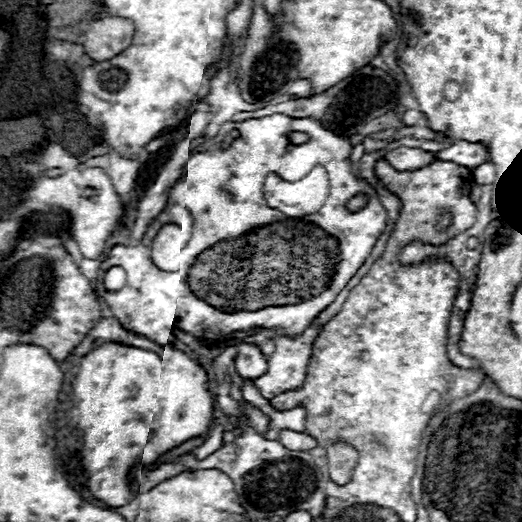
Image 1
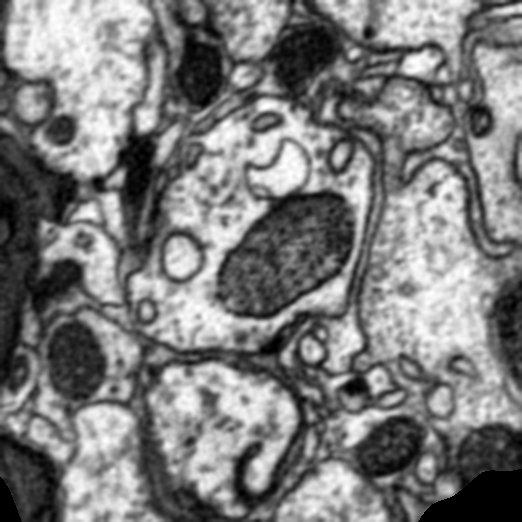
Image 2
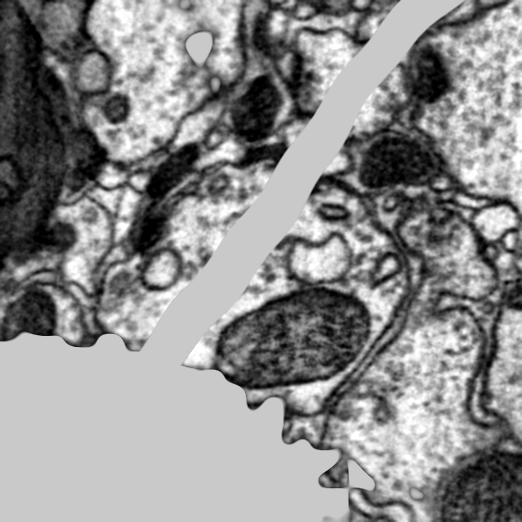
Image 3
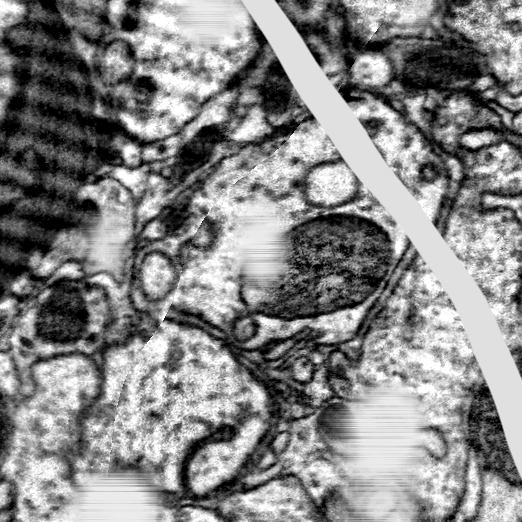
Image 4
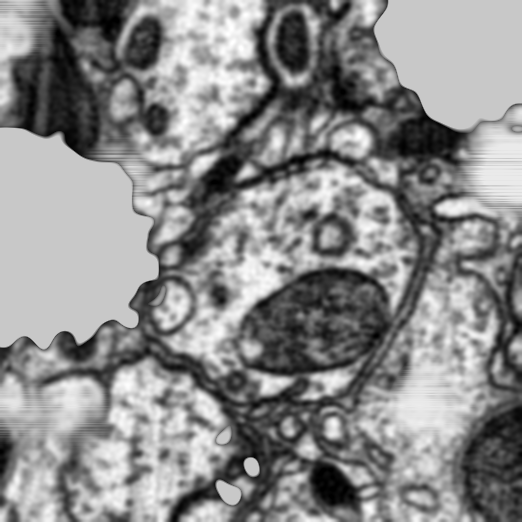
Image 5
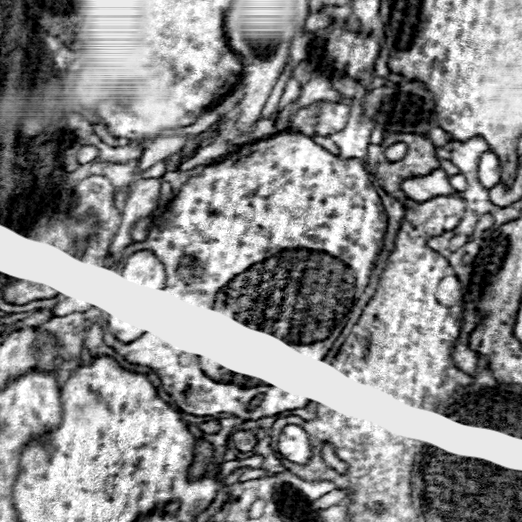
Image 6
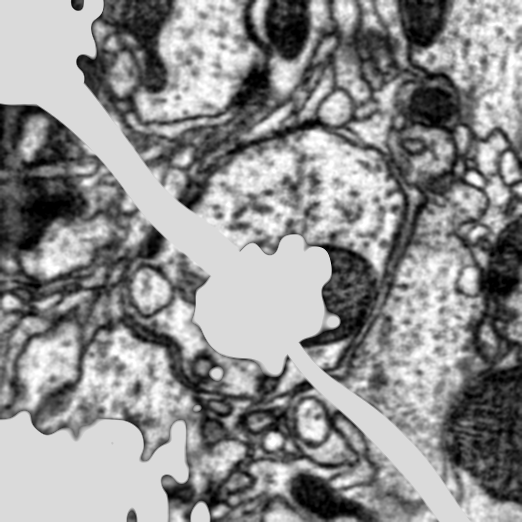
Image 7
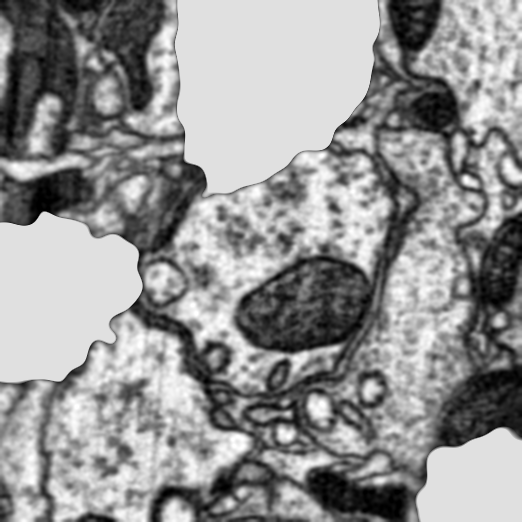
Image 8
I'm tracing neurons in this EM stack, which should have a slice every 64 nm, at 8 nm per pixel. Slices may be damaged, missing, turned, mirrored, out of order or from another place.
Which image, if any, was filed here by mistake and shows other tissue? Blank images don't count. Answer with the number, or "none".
none

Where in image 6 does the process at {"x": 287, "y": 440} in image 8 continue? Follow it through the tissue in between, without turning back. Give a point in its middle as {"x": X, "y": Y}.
{"x": 120, "y": 455}

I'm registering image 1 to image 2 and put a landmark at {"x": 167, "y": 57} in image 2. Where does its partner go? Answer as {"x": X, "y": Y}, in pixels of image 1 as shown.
{"x": 246, "y": 38}

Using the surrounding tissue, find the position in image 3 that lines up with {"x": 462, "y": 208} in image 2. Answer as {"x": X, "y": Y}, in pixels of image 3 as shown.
{"x": 468, "y": 369}

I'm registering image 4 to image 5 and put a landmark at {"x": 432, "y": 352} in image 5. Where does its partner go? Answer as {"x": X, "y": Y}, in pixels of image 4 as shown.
{"x": 436, "y": 296}

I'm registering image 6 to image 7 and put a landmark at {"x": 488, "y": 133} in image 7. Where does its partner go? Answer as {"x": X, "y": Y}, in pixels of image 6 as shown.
{"x": 470, "y": 135}

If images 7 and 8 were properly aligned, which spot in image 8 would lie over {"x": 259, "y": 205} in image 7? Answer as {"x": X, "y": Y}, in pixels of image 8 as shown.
{"x": 245, "y": 219}

